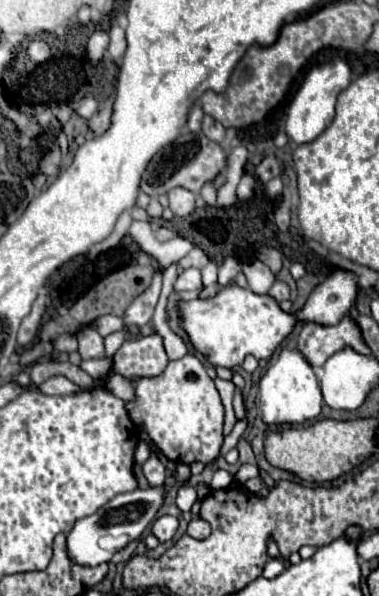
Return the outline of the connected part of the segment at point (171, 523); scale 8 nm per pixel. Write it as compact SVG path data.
M160 516L154 520L152 524L152 534L160 540L160 542L168 542L174 538L178 530L178 518L174 516Z

